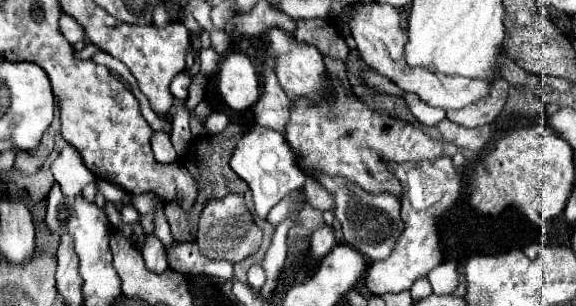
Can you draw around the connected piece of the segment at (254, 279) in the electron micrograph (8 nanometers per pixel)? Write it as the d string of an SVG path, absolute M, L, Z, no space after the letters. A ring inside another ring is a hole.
M251 266L249 272L247 272L247 284L249 284L251 288L259 290L259 288L263 286L263 282L265 282L265 274L263 274L261 266Z

